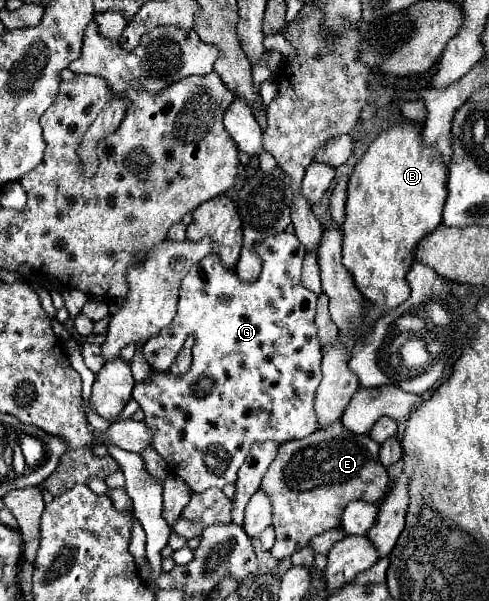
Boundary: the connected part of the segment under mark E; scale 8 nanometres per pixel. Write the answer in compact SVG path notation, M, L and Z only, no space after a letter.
M335 421L323 429L313 431L303 439L291 439L279 445L277 457L267 469L261 489L271 495L273 503L273 529L275 529L275 545L271 547L271 555L275 559L291 557L295 551L305 547L311 537L321 535L327 529L339 527L339 515L343 507L351 501L369 501L379 503L389 491L389 475L379 461L381 445L375 443L369 435L357 435L343 427L341 421Z

